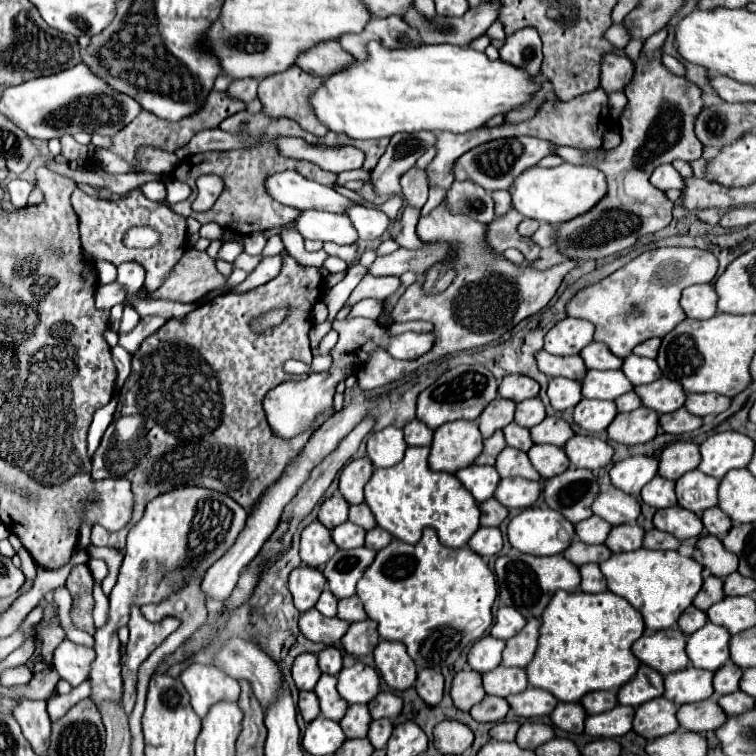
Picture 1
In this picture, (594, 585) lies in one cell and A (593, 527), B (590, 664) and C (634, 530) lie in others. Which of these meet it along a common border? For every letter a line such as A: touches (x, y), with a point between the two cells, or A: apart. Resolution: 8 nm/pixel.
A: apart
B: touches (592, 592)
C: apart

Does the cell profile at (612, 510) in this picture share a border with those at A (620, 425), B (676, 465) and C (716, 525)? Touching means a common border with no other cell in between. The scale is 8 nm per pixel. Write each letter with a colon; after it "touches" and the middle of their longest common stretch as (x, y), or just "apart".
A: apart
B: apart
C: apart

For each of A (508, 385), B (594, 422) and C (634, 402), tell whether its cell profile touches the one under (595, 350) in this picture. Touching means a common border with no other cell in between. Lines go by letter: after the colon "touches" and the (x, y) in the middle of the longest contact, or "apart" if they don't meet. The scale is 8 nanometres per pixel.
A: apart
B: apart
C: apart

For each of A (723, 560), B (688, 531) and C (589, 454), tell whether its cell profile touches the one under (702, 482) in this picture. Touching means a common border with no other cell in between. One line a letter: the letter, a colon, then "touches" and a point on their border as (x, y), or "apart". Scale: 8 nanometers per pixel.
A: apart
B: touches (688, 510)
C: apart

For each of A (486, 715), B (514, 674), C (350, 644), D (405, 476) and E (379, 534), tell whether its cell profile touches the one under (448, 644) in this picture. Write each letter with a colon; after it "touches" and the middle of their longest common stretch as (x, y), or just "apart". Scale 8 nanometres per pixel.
A: apart
B: apart
C: touches (376, 627)
D: touches (437, 536)
E: touches (385, 546)

